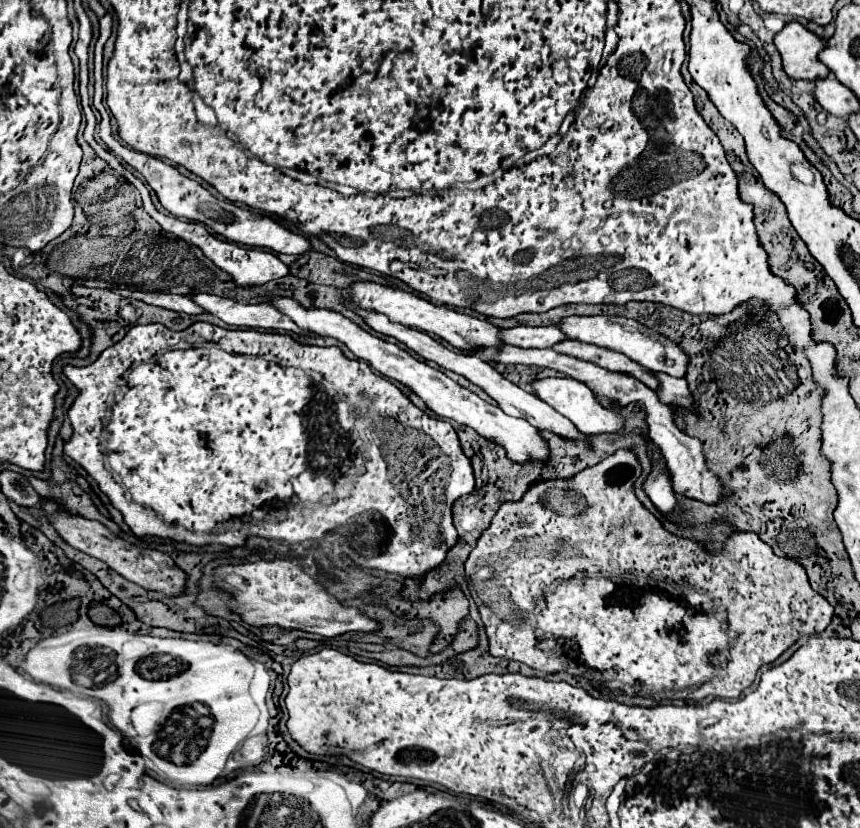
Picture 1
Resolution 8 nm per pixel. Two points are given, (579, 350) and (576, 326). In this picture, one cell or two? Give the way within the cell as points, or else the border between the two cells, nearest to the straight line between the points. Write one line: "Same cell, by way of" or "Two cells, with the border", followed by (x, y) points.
Two cells, with the border (567, 338), (623, 353), (632, 361), (643, 365), (650, 371)

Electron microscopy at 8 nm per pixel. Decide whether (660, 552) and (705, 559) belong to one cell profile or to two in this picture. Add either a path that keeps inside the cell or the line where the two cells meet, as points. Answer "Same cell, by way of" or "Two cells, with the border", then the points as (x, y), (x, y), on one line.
Same cell, by way of (670, 549)

